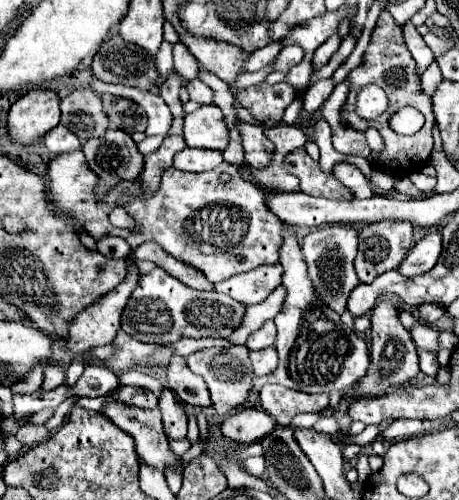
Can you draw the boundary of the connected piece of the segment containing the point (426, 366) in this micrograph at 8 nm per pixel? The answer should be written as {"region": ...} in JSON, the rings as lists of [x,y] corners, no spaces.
{"region":[[[418,349],[418,353],[420,353],[420,371],[422,371],[424,375],[436,377],[436,373],[438,373],[438,369],[440,369],[436,355],[434,355],[432,351],[424,351],[424,349]]]}

